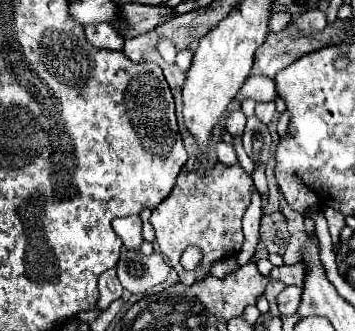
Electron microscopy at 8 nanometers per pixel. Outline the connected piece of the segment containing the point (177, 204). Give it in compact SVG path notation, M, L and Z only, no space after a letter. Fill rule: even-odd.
M217 164L213 172L205 178L199 178L195 172L181 172L177 176L175 188L151 212L149 222L155 228L155 238L161 246L161 252L169 258L171 266L177 270L183 284L195 284L207 278L215 260L235 256L241 250L243 246L241 218L249 204L251 204L251 178L243 174L243 168L239 164L233 166ZM189 244L197 244L205 254L201 268L197 268L195 272L187 272L179 264L179 256Z

